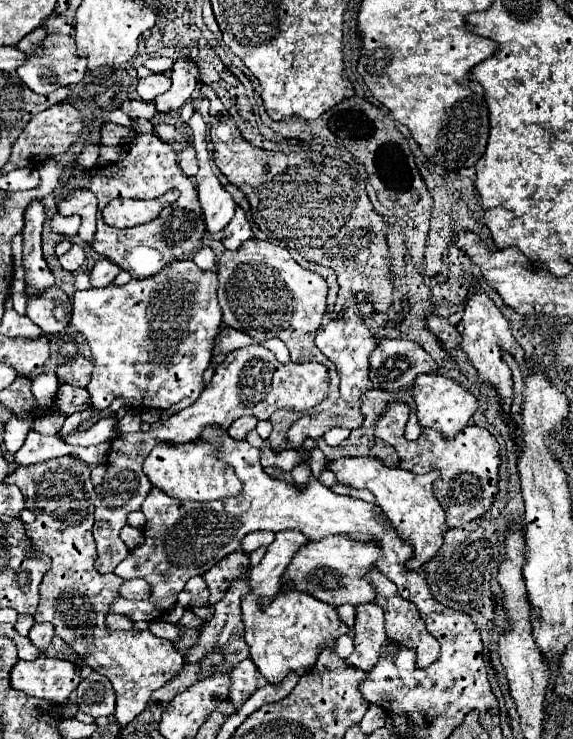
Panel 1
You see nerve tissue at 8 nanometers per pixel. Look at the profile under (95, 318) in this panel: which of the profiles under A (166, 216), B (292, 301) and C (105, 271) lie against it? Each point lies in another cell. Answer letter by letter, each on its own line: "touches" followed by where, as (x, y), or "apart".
A: touches (160, 271)
B: touches (217, 297)
C: touches (102, 287)

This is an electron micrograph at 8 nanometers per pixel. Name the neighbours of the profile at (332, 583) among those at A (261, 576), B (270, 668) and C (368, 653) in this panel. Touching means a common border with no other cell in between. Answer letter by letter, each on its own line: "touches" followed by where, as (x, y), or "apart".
A: touches (291, 560)
B: touches (309, 593)
C: touches (365, 603)

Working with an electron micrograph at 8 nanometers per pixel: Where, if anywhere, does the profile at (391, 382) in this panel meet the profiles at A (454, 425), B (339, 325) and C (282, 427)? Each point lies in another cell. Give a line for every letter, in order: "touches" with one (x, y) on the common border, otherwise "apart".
A: touches (422, 373)
B: touches (369, 362)
C: apart

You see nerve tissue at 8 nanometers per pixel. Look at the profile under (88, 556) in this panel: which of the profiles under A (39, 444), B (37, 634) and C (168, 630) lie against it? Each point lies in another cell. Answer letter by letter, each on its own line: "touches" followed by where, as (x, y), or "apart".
A: touches (42, 461)
B: touches (49, 623)
C: touches (159, 636)

